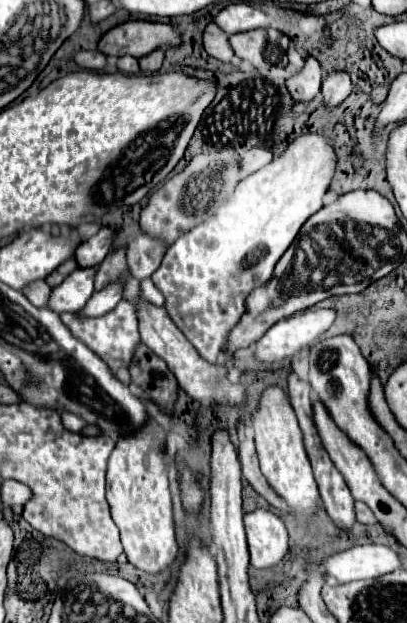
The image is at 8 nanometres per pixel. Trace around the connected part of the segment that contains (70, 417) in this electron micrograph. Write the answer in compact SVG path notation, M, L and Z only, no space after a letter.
M64 412L64 414L61 415L62 424L63 426L73 432L78 433L82 430L82 428L86 425L81 418L78 416L75 416L75 414Z

